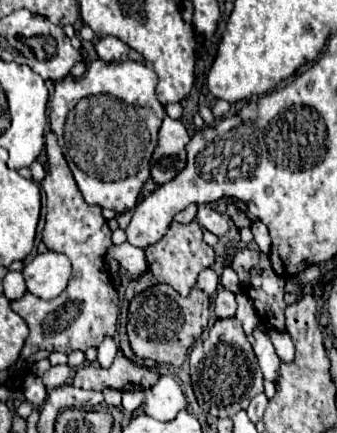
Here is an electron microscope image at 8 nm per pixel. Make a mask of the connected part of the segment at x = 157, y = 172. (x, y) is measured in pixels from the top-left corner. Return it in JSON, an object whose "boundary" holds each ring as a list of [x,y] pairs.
{"boundary":[[[164,117],[158,135],[158,147],[150,161],[150,173],[154,183],[162,185],[174,179],[184,169],[188,141],[190,135],[182,121]]]}

